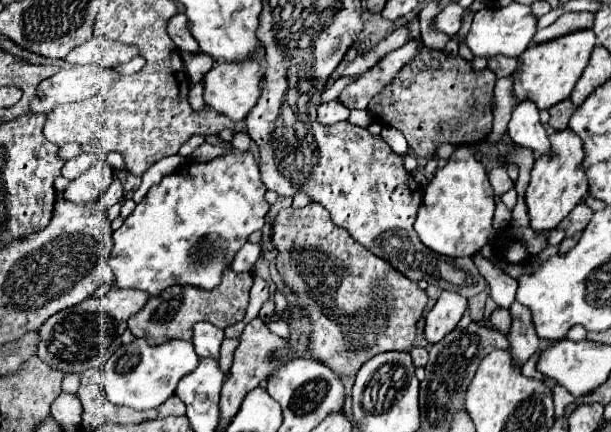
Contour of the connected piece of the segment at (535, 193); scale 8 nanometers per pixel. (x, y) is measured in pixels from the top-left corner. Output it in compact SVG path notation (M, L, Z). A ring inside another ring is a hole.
M571 129L557 131L549 139L551 139L551 147L555 147L555 155L551 155L551 159L535 161L535 167L531 171L531 181L525 191L529 225L535 233L555 229L565 219L565 215L577 203L581 203L583 197L589 193L589 181L583 169L583 159L585 159L583 143L577 139L577 135Z

